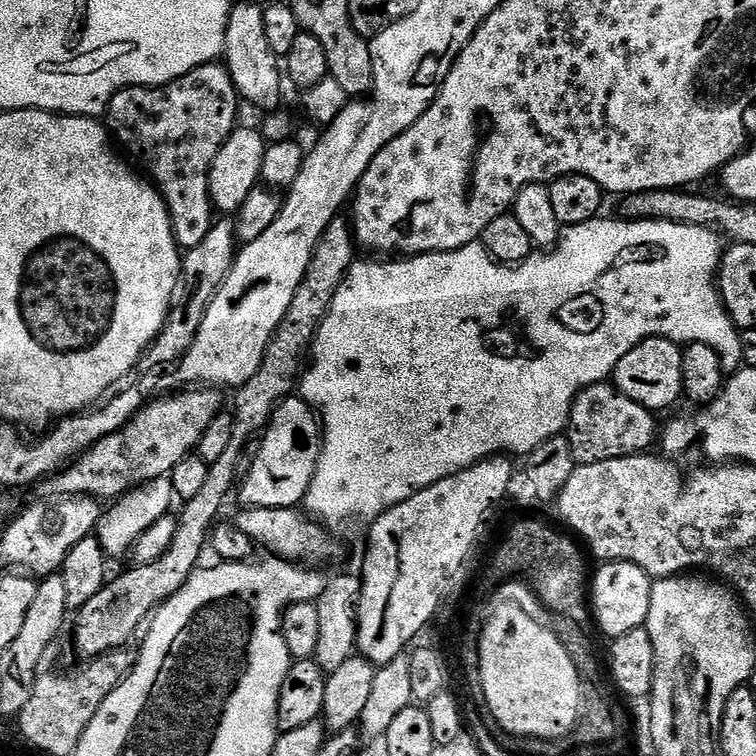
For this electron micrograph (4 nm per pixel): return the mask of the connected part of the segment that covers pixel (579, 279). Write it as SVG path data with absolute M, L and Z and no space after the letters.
M597 218L564 228L551 250L537 251L515 266L499 264L480 242L449 252L424 252L421 256L407 258L357 259L346 274L338 294L334 294L334 302L310 345L310 359L298 381L299 395L312 405L322 425L320 457L308 493L302 501L303 507L317 521L332 530L344 528L347 524L368 526L382 513L389 512L395 504L406 502L416 492L426 490L431 484L437 484L439 480L466 470L485 458L508 452L517 452L520 458L527 457L529 452L542 446L542 442L561 435L567 429L572 403L583 388L607 381L620 359L650 336L675 340L681 346L710 346L720 355L725 373L731 374L741 367L740 332L720 300L718 287L721 233L702 226L675 224L669 220L604 219Z

